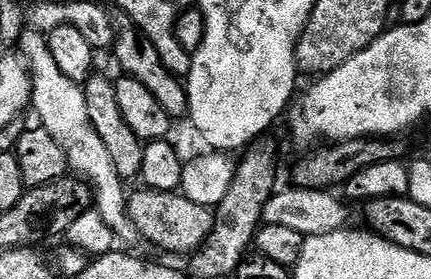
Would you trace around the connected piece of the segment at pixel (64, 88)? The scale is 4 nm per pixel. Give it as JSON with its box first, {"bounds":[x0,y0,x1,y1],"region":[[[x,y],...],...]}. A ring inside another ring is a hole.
{"bounds":[19,29,138,243],"region":[[[25,29],[25,34],[20,38],[19,53],[28,63],[28,71],[32,73],[32,104],[31,109],[36,110],[40,117],[39,125],[54,141],[68,161],[68,169],[73,175],[79,176],[88,183],[88,189],[92,192],[94,209],[110,224],[110,228],[116,233],[121,243],[137,241],[138,235],[132,227],[132,221],[128,215],[128,194],[124,186],[125,179],[118,176],[118,168],[114,168],[114,160],[110,160],[110,152],[98,132],[94,132],[94,124],[90,124],[90,112],[86,108],[86,96],[83,85],[66,80],[50,56],[48,39],[39,30]]]}

